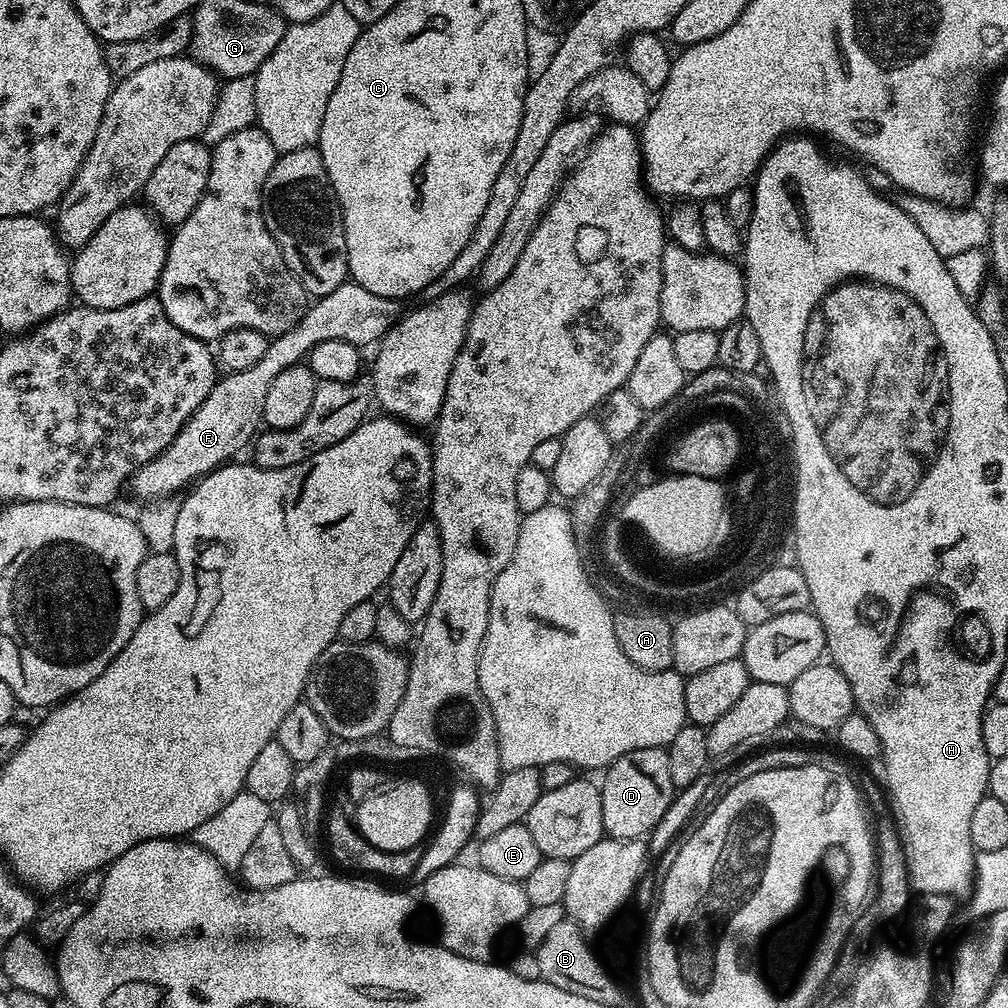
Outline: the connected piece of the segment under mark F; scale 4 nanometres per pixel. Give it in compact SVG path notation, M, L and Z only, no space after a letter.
M353 280L338 286L338 290L330 290L330 294L313 299L302 314L298 326L286 330L286 334L269 339L266 354L262 354L262 359L256 365L250 366L250 370L229 372L217 379L210 394L206 394L202 406L194 410L174 442L170 442L170 446L166 446L158 458L136 469L130 481L133 494L140 502L172 498L177 495L179 488L187 489L209 472L229 463L235 457L232 456L235 452L253 443L264 418L270 382L274 382L282 370L301 363L312 348L318 346L318 342L337 340L350 342L359 348L379 343L381 337L400 318L400 307L401 301L382 298Z

